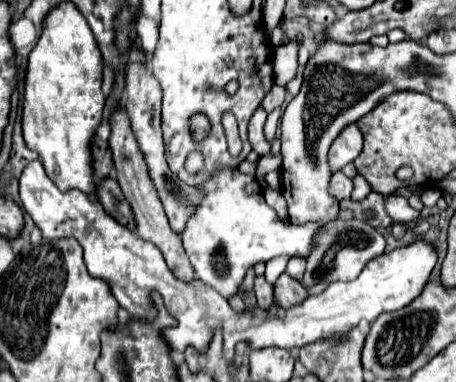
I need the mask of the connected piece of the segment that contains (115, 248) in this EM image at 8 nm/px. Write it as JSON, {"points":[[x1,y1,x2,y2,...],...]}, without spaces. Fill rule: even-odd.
{"points":[[31,161,21,173,19,197,23,209,31,215,45,239,75,237,81,243,89,273,109,281,115,299,123,309,129,311,133,319,147,323,153,321,157,309,151,301,151,291,157,291,163,297,167,313,177,321,177,325,161,329,161,337,173,351,183,353,187,347,193,347,199,353,205,353,207,345,213,341,215,331,221,329,223,355,227,361,235,359,235,345,241,341,245,341,249,349,263,349,271,345,299,349,321,339,345,337,361,321,373,323,383,311,397,311,407,307,423,291,437,263,435,247,419,239,409,247,401,247,373,259,355,281,335,281,323,293,307,297,299,305,285,309,273,303,267,311,255,305,253,309,239,313,231,309,225,297,219,297,215,289,207,289,207,285,203,285,199,279,189,283,179,281,165,265,159,249,111,219,99,201,91,201,75,189,69,193,59,191,57,185,47,177,41,161]]}

